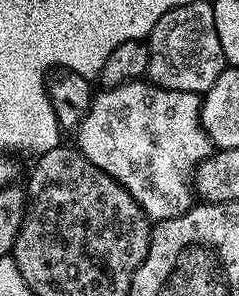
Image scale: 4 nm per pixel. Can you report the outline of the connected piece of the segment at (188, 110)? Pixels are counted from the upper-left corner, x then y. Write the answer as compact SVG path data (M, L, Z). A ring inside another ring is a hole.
M149 80L125 82L122 86L112 86L95 93L90 103L90 111L82 118L76 131L77 149L92 160L96 168L108 172L140 204L147 218L155 223L175 218L190 209L196 202L194 174L212 153L212 143L206 129L202 127L202 98L192 91L170 91L155 86Z

